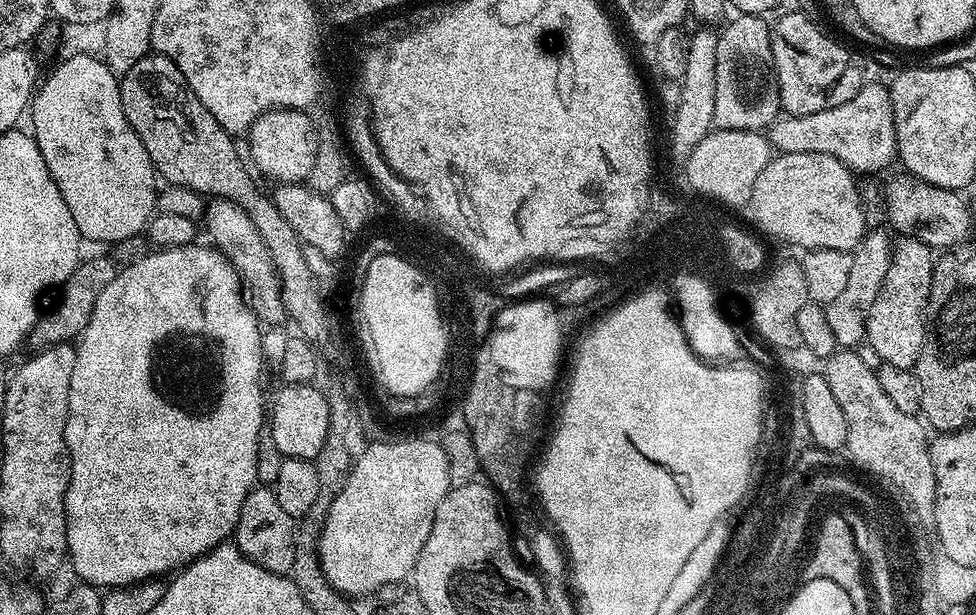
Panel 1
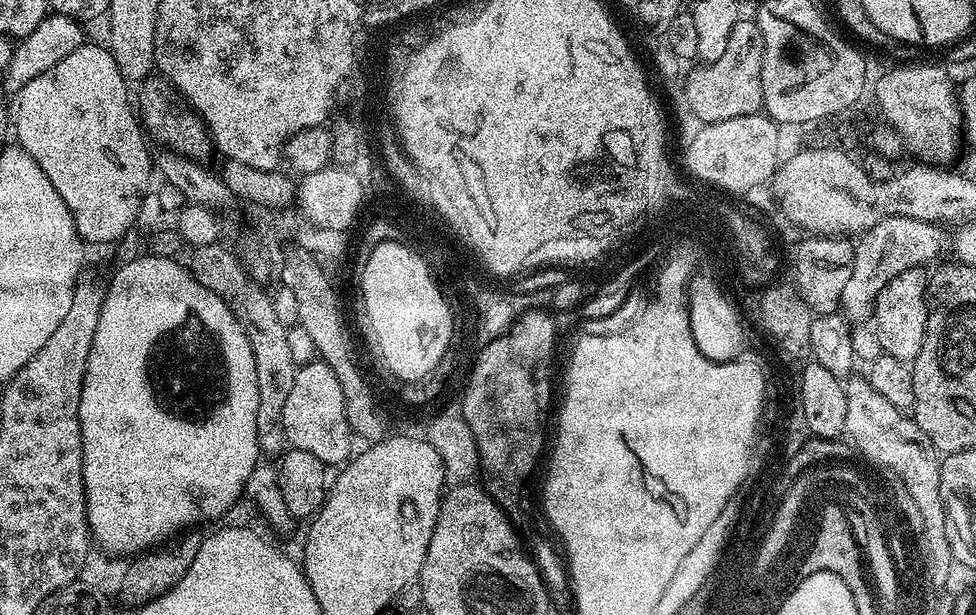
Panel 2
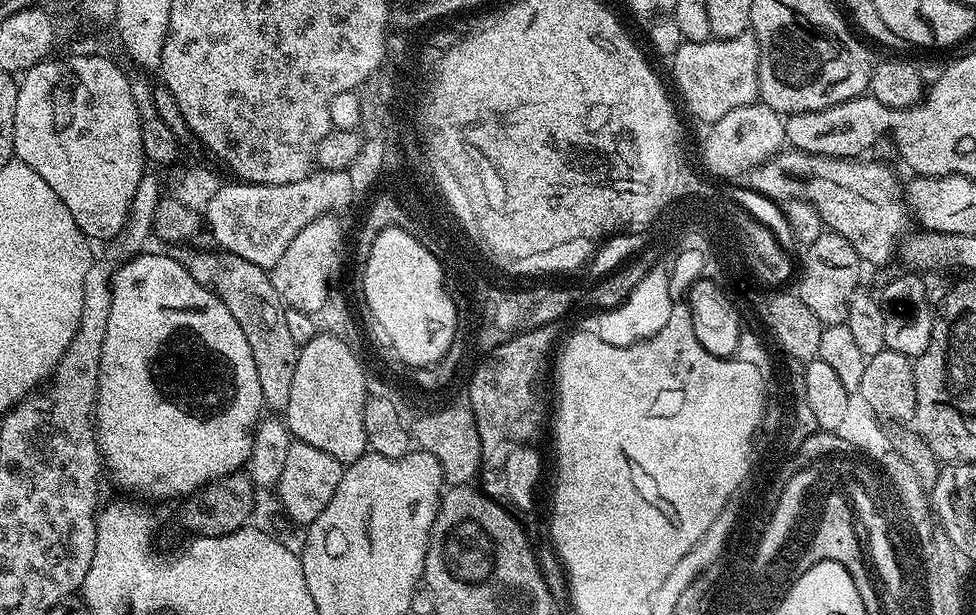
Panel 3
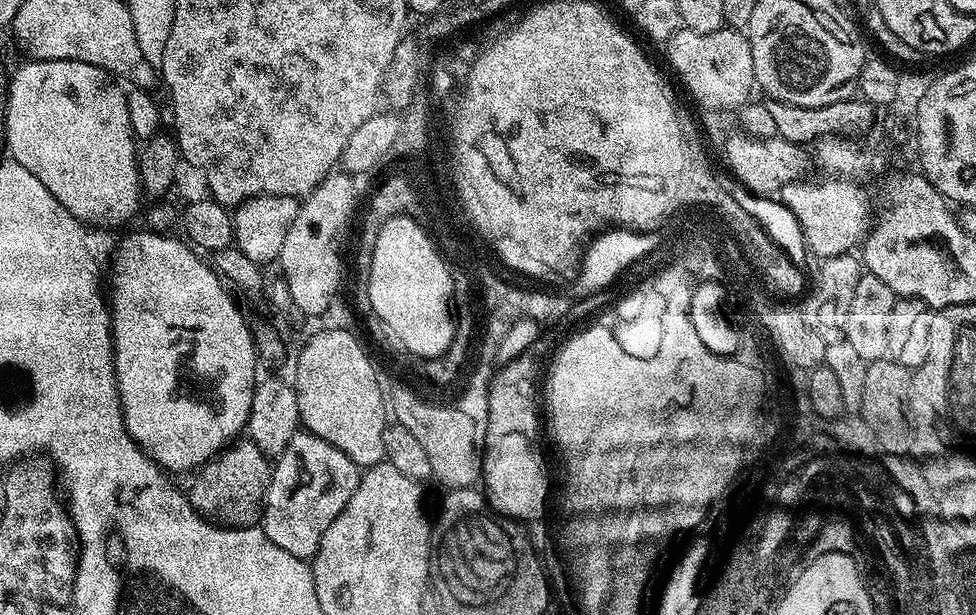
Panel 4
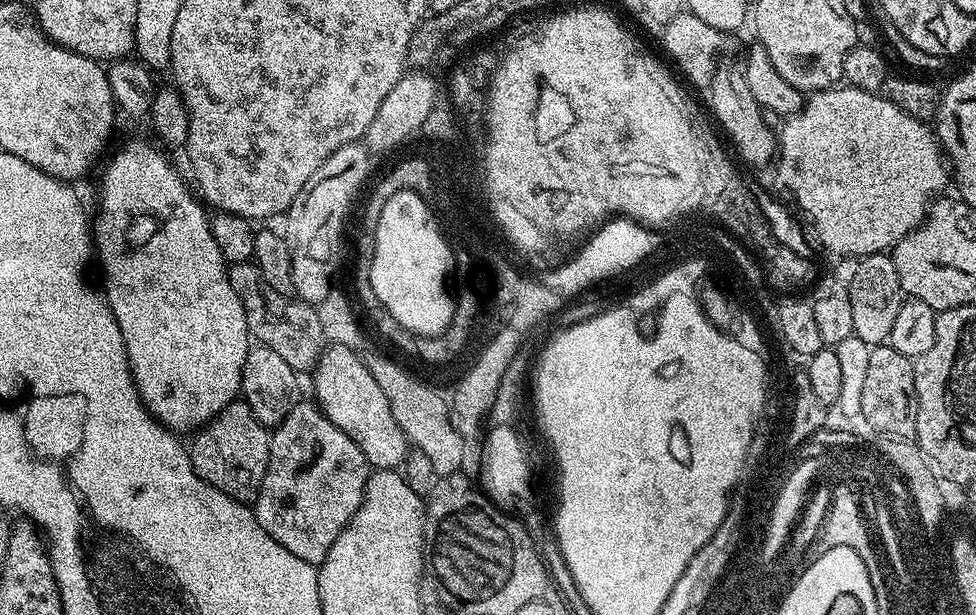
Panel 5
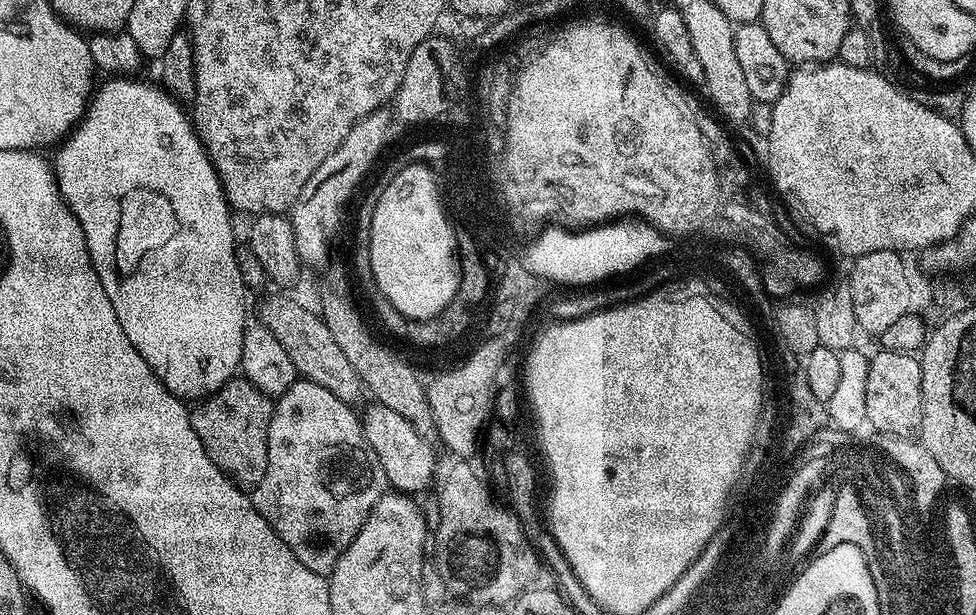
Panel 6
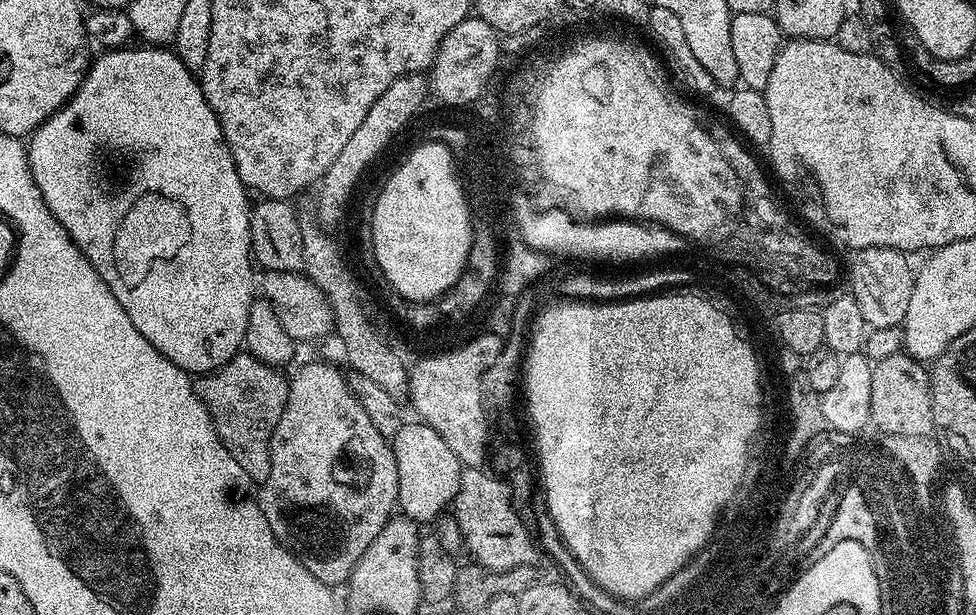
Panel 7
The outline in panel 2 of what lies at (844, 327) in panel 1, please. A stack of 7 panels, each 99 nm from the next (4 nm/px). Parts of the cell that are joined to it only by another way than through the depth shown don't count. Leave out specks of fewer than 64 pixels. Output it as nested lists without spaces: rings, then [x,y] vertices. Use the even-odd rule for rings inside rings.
[[[894,215],[887,216],[863,233],[855,243],[854,272],[842,292],[840,312],[844,320],[852,324],[869,321],[875,313],[878,294],[886,288],[886,283],[905,270],[925,267],[936,259],[943,259],[942,256],[951,249],[951,235],[945,232],[941,225]]]

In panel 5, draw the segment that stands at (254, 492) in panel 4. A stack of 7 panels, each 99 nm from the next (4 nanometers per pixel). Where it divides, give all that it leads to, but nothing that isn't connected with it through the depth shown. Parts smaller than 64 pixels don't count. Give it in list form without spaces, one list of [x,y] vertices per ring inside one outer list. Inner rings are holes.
[[[243,402],[227,404],[222,411],[195,433],[196,441],[190,444],[192,469],[204,481],[230,498],[241,502],[255,501],[268,469],[269,429]]]

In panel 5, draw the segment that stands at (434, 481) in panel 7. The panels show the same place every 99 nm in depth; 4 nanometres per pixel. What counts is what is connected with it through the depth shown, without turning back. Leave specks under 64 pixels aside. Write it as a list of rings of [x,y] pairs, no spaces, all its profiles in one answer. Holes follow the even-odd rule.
[[[344,344],[325,347],[316,362],[312,377],[312,392],[315,403],[356,443],[358,450],[366,454],[369,465],[376,470],[396,470],[405,463],[410,452],[410,445],[404,431],[394,422],[394,414],[390,414],[390,402],[386,402],[386,394],[382,394],[378,382],[374,382],[374,374],[370,374],[367,363],[352,348]]]

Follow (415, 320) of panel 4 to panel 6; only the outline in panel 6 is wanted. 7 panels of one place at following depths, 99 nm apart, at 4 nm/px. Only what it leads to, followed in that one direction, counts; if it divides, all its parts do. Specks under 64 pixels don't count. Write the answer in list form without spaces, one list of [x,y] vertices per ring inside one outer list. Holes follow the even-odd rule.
[[[408,168],[396,184],[389,184],[379,195],[369,238],[370,262],[379,295],[392,302],[409,320],[432,316],[452,296],[452,288],[456,288],[452,236],[448,236],[448,224],[440,216],[432,176],[424,168]]]

